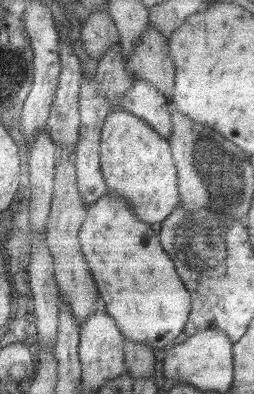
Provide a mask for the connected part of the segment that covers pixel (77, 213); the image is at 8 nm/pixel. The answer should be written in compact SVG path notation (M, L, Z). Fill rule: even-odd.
M56 148L54 179L52 184L52 199L48 218L45 223L44 241L47 250L51 255L51 264L53 267L53 278L58 290L59 298L63 299L77 324L83 323L89 313L93 313L93 300L97 296L95 282L91 278L91 273L87 270L87 263L83 259L78 243L78 230L81 223L86 218L85 201L79 195L77 181L75 181L75 169L73 169L73 153L69 149Z

